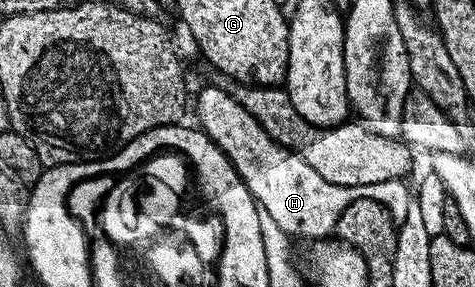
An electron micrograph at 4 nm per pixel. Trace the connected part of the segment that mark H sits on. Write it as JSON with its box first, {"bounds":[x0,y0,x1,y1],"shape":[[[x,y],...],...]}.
{"bounds":[199,86,410,240],"shape":[[[207,86],[200,92],[199,122],[203,133],[227,153],[228,160],[234,164],[262,213],[273,216],[273,224],[289,236],[300,234],[306,240],[326,239],[334,231],[345,208],[354,200],[375,199],[397,214],[406,209],[410,199],[407,184],[402,179],[375,185],[329,184],[329,180],[313,172],[313,168],[309,168],[309,164],[305,164],[305,160],[301,160],[292,150],[274,142],[263,131],[259,121],[231,93],[219,86]]]}

